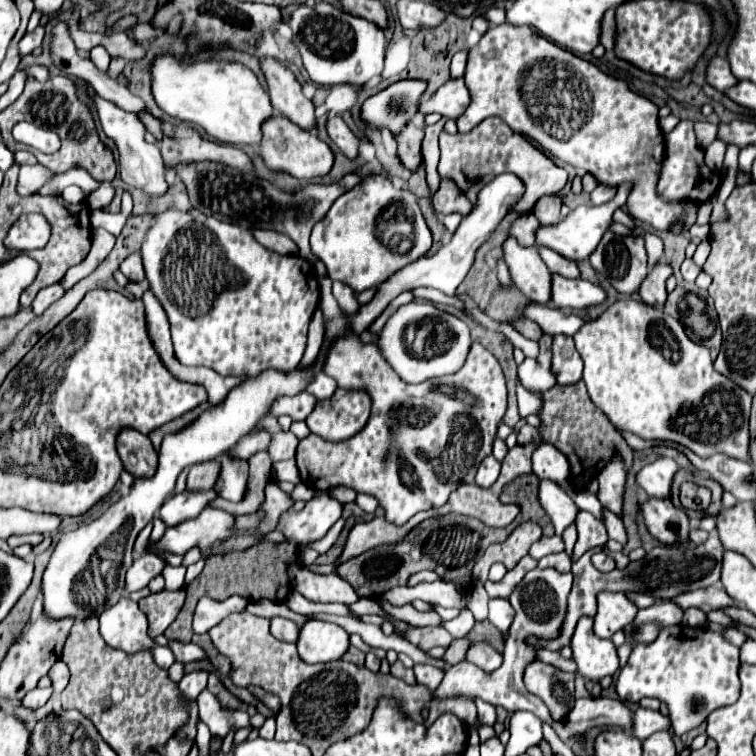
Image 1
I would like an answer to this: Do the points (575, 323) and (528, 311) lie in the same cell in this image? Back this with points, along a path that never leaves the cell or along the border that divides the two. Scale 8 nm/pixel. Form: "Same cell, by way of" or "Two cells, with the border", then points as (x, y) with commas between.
Same cell, by way of (552, 318)

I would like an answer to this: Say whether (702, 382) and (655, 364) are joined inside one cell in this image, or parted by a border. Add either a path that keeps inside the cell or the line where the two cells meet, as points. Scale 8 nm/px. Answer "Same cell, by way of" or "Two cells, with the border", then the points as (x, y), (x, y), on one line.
Same cell, by way of (679, 385)

